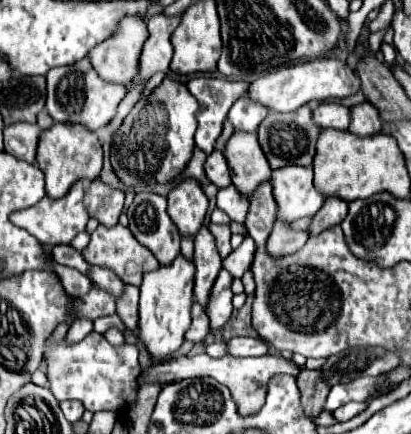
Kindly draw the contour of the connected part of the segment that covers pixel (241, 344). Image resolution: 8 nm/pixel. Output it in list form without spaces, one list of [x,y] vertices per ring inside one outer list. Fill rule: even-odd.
[[[232,338],[226,342],[226,348],[230,356],[264,356],[270,352],[260,338]]]

